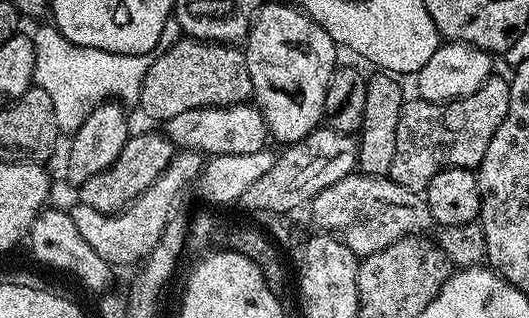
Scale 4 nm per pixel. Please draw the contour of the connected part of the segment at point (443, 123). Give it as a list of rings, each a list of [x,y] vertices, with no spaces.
[[[491,77],[476,93],[450,103],[429,103],[417,97],[403,102],[400,125],[396,125],[396,157],[389,178],[409,191],[425,192],[428,181],[449,167],[477,169],[488,153],[488,141],[508,113],[510,85],[505,78]]]

